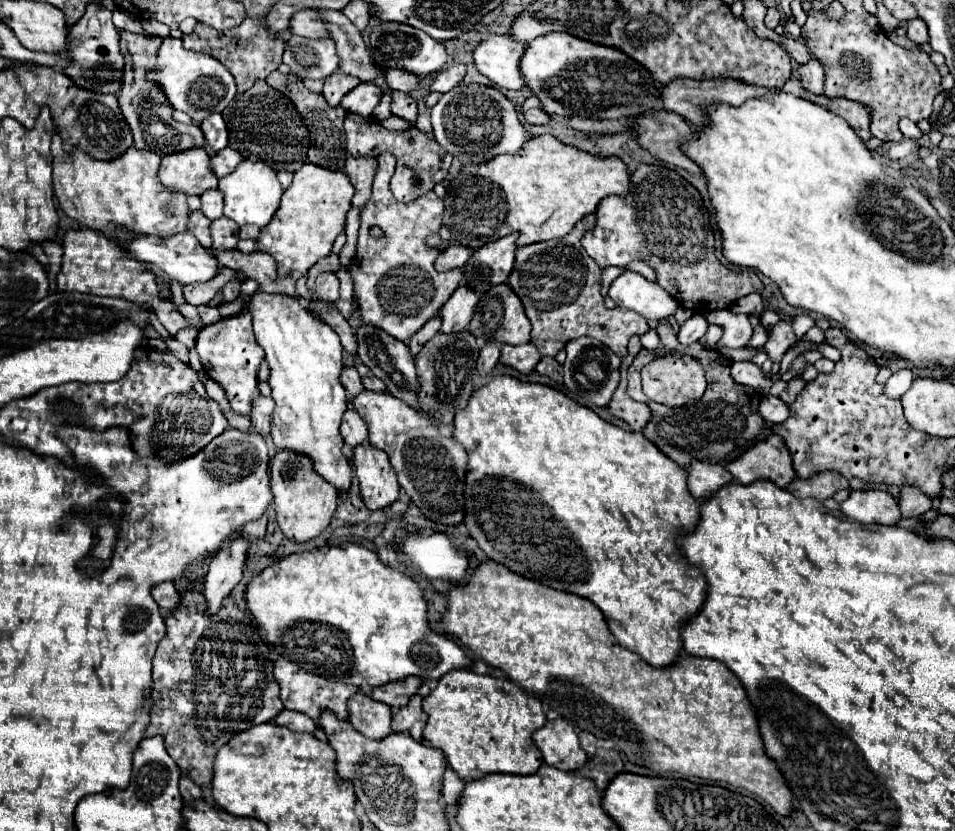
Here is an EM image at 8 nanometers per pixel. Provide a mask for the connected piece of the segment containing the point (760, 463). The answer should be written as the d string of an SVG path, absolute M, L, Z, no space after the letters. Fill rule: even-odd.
M773 434L763 442L757 442L735 462L727 464L727 470L743 484L751 484L759 478L769 478L777 486L787 488L791 480L797 480L791 464L791 452L783 444L783 438Z

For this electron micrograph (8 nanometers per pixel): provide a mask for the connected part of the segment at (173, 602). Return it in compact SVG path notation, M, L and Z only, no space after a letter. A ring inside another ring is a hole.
M163 582L153 588L153 598L159 600L157 604L161 606L161 610L173 612L181 600L181 592L177 590L177 586L173 582Z

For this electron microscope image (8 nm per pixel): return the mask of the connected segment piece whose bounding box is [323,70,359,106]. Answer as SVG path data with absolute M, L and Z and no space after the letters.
M333 72L327 80L325 80L325 88L323 88L323 96L331 106L337 106L341 102L341 98L351 92L355 86L359 84L359 80L355 76L347 76L345 72Z

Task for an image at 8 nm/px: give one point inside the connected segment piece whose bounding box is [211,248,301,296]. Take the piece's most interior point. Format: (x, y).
(257, 265)

